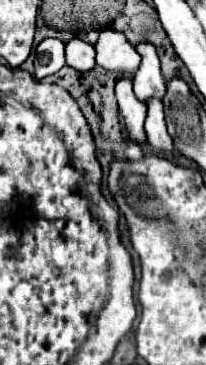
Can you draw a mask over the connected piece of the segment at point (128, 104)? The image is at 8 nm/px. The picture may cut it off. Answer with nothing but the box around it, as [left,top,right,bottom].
[115,78,147,144]

